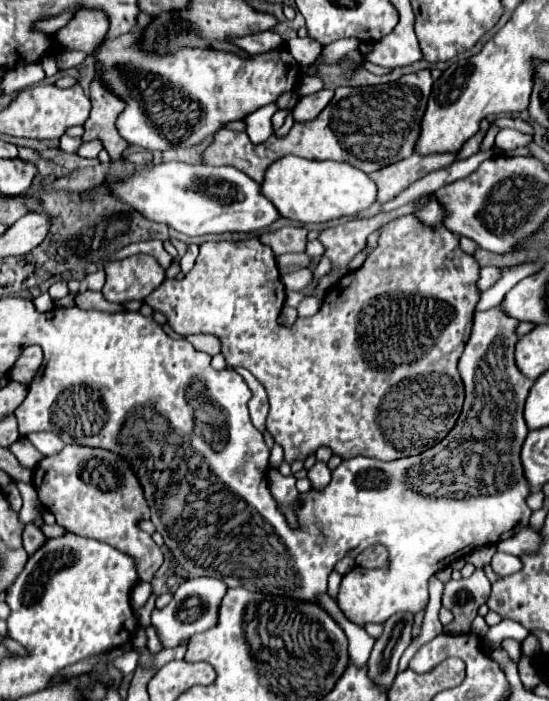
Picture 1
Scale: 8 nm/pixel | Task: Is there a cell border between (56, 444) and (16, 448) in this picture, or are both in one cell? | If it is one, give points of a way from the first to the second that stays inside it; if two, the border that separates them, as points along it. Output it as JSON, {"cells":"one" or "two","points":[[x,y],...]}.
{"cells":"two","points":[[25,436],[26,439],[28,439],[28,441],[30,441],[30,443],[32,443],[32,445],[34,445],[34,447],[44,456]]}

